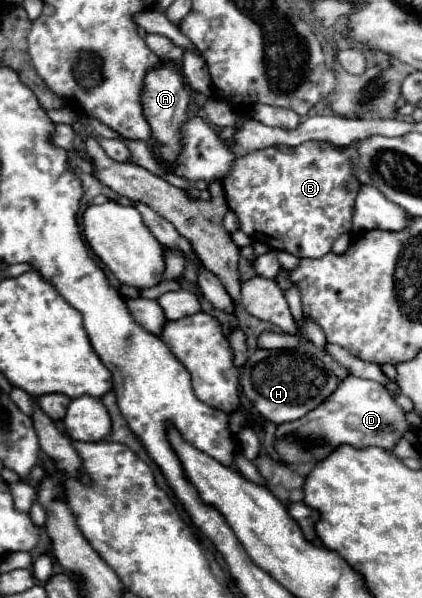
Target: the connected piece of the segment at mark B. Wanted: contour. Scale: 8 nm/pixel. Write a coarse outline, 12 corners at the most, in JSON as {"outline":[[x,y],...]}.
{"outline":[[356,144],[240,156],[240,230],[320,258],[352,228]]}

